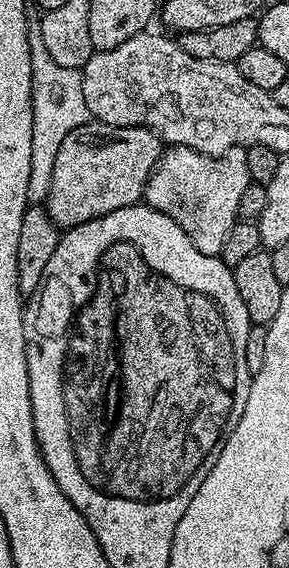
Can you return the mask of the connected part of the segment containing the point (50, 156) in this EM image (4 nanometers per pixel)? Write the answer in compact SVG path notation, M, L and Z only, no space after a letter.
M31 25L28 44L32 56L32 172L28 172L28 203L45 203L46 193L52 184L52 167L56 165L56 152L64 144L68 132L91 121L88 104L84 104L82 71L56 64L44 48L41 25Z

